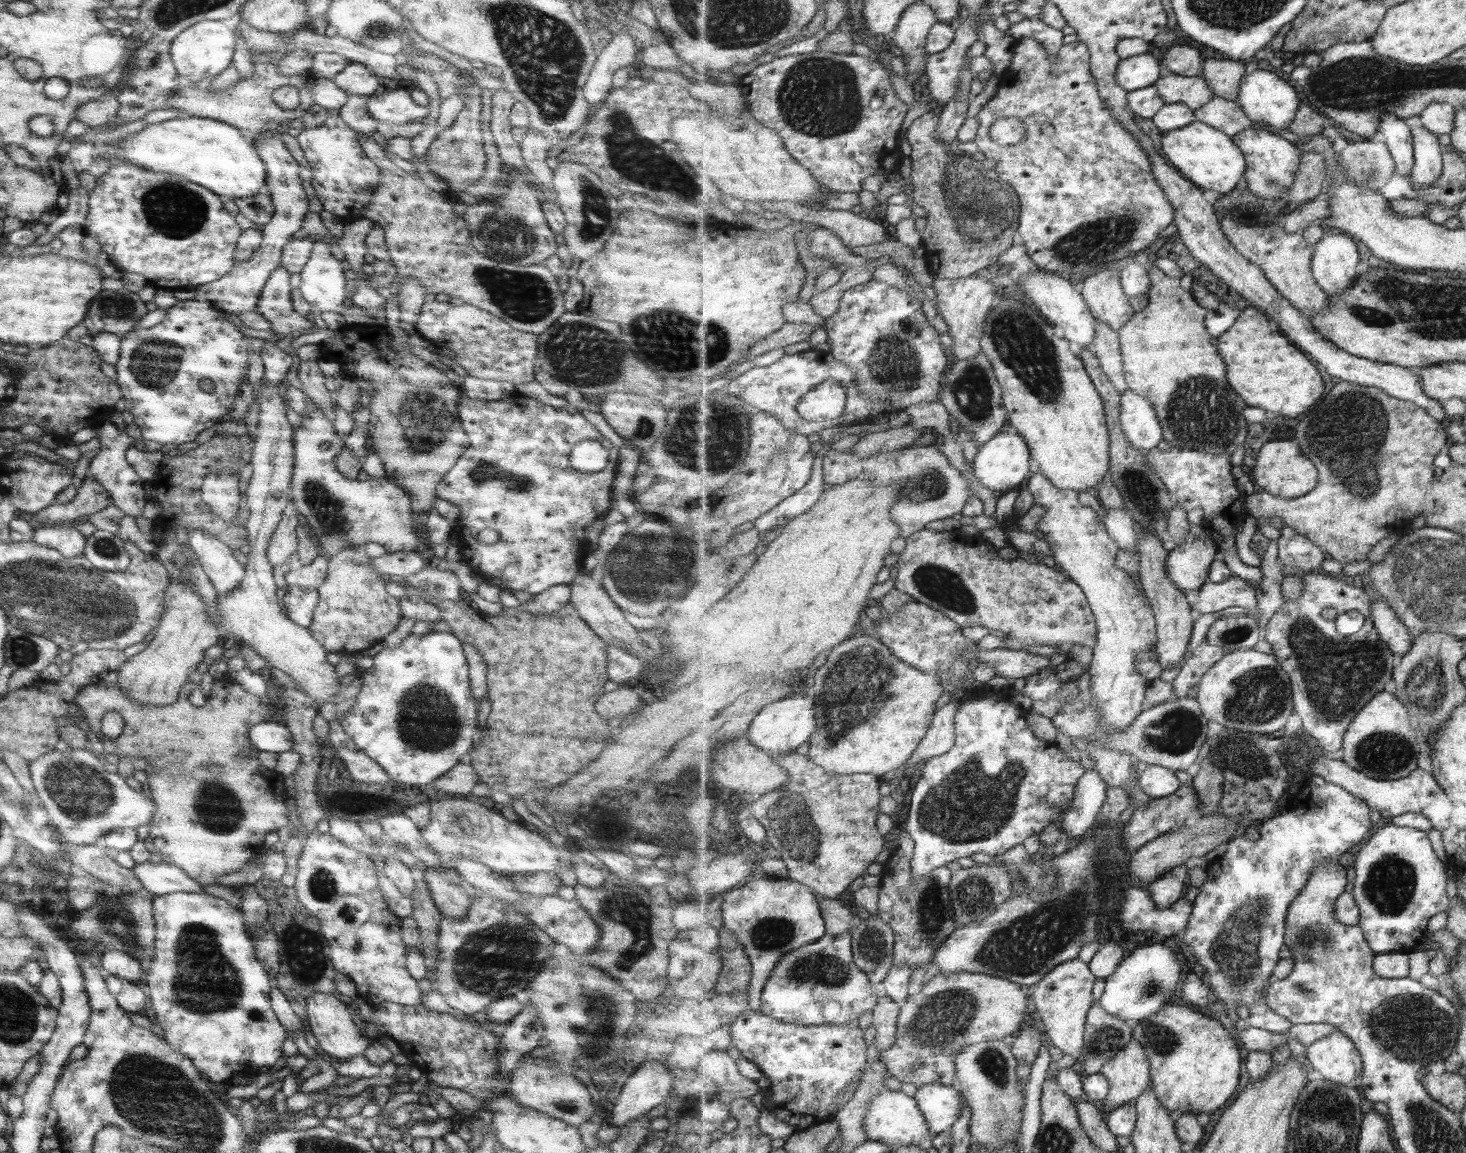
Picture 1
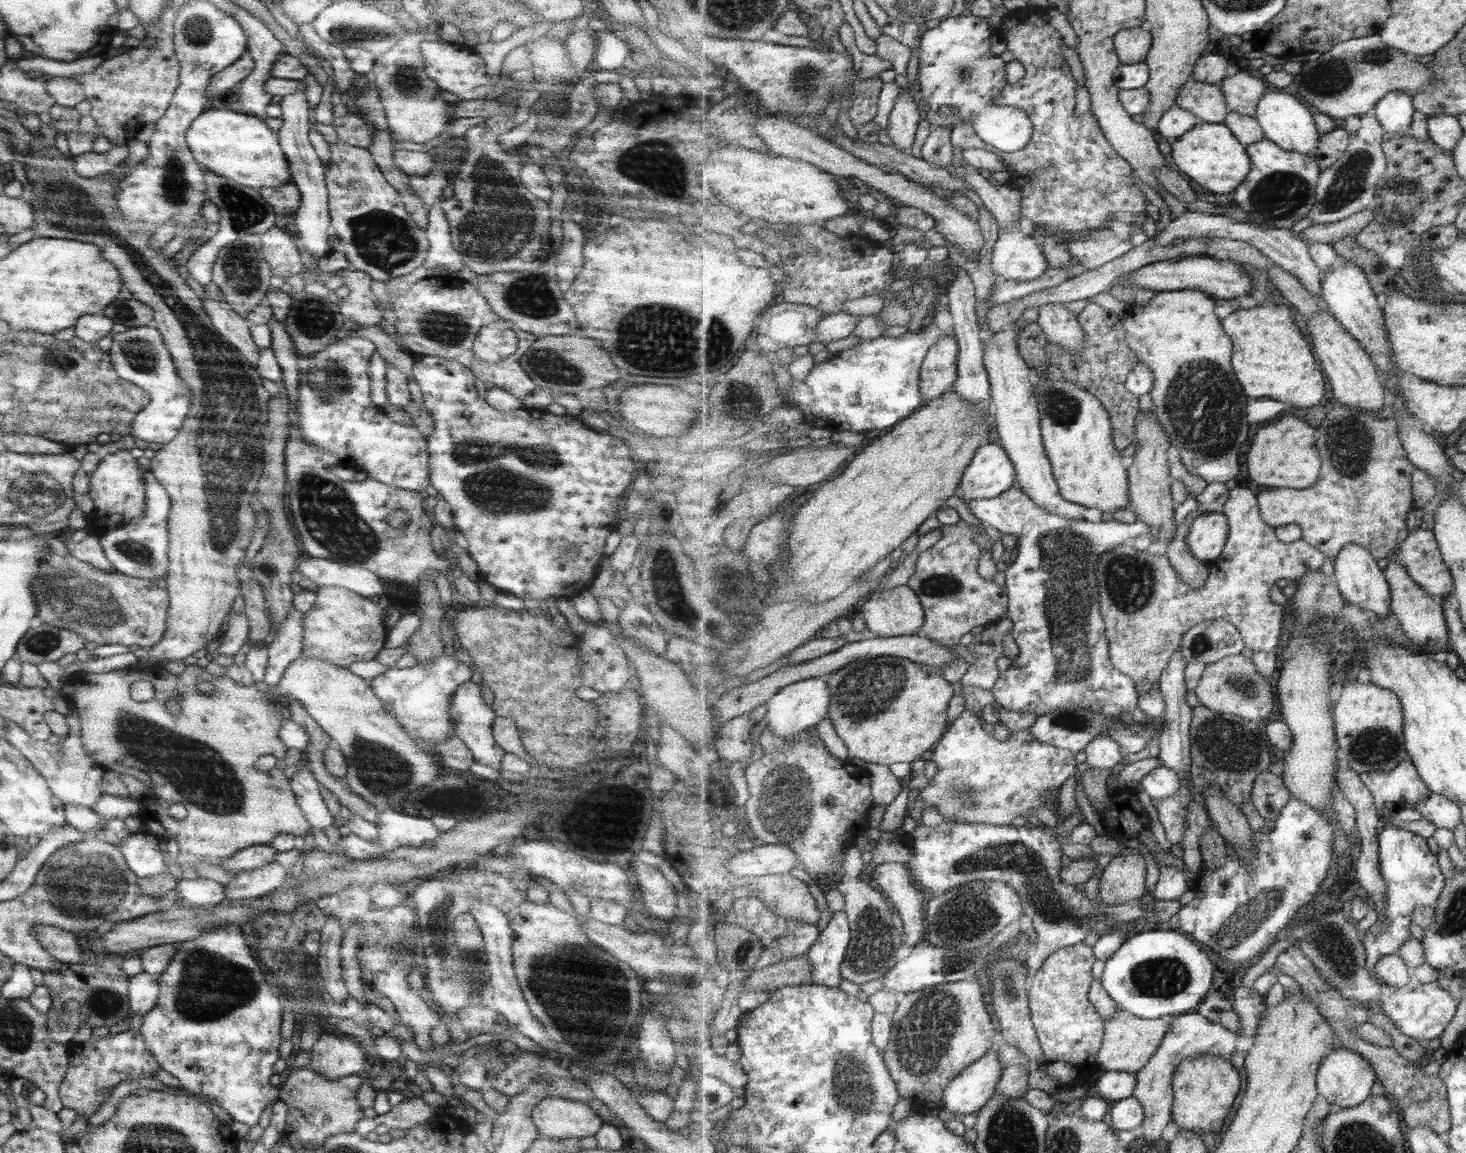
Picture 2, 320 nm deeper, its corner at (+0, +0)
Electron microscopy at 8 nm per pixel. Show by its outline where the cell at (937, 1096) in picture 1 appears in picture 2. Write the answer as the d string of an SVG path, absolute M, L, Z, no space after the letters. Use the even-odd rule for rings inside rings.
M991 1049L949 1083L939 1105L959 1118L978 1113L997 1093L1003 1070L1000 1052Z

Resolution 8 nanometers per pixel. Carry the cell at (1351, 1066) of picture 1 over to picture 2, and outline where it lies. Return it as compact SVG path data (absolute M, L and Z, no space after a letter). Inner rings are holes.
M1339 1046L1325 1060L1318 1070L1318 1091L1338 1109L1355 1108L1371 1096L1371 1088L1378 1081L1374 1066L1361 1054Z

